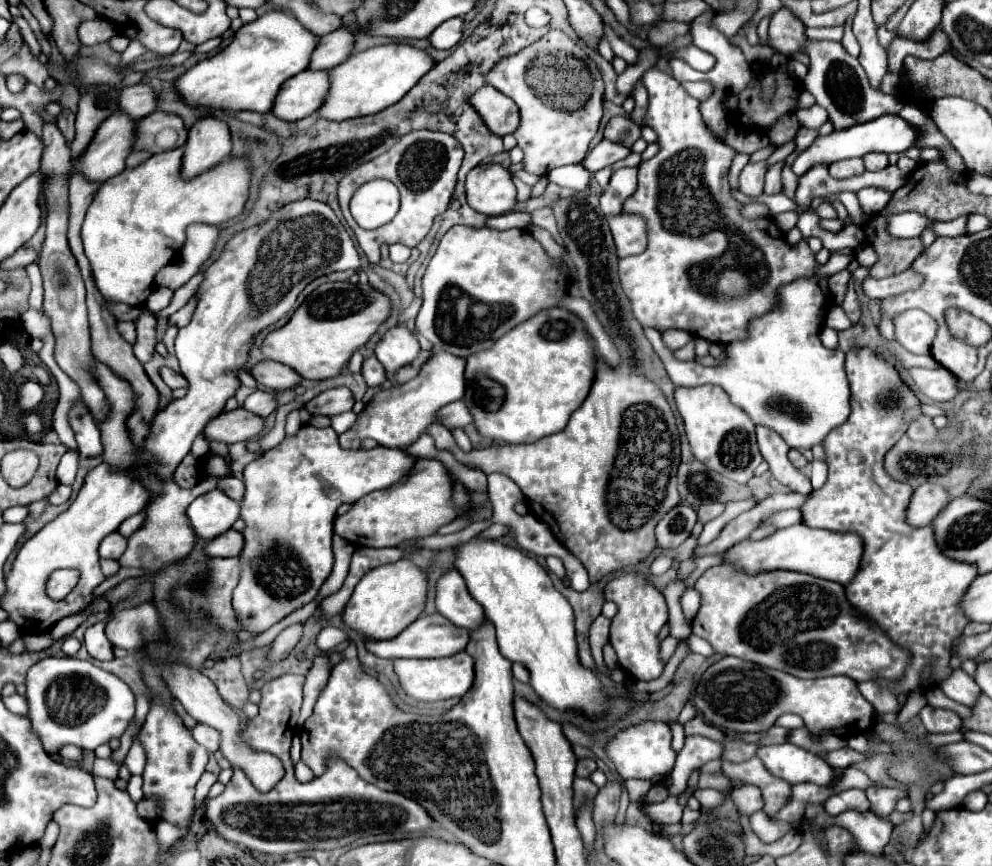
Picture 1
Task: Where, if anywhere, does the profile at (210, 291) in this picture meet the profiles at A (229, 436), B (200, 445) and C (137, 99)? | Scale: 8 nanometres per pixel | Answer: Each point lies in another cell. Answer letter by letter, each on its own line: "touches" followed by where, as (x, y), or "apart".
A: touches (210, 421)
B: touches (194, 440)
C: apart

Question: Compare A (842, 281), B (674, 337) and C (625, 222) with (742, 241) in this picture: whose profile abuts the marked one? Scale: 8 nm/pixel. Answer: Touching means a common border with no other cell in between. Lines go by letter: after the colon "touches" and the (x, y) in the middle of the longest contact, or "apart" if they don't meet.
A: touches (836, 272)
B: touches (680, 329)
C: touches (646, 233)

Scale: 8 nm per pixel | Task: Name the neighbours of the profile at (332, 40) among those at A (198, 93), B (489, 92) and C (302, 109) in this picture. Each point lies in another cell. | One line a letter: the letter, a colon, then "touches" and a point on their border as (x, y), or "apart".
A: touches (313, 52)
B: apart
C: touches (319, 69)

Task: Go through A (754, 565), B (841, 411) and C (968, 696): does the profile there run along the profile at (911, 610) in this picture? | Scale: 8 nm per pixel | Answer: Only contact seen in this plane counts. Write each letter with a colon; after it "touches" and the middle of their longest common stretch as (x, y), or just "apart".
A: touches (843, 532)
B: touches (848, 400)
C: touches (945, 677)

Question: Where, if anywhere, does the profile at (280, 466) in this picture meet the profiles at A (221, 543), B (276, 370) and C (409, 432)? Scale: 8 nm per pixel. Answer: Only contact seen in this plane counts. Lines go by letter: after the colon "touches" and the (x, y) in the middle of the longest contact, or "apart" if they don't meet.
A: touches (243, 545)
B: apart
C: touches (344, 448)

